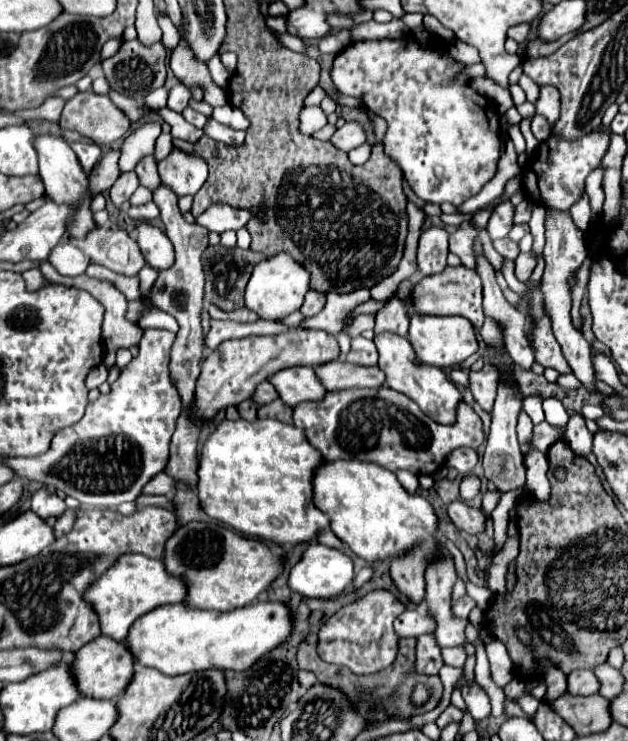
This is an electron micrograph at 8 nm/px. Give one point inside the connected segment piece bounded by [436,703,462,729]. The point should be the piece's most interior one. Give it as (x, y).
(451, 713)

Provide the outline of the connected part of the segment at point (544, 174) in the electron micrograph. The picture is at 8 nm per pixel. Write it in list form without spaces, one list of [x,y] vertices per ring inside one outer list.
[[[606,129],[604,133],[592,131],[590,135],[582,137],[580,141],[574,141],[574,143],[550,137],[546,141],[546,151],[548,151],[546,163],[548,165],[530,165],[524,171],[524,177],[522,177],[524,191],[534,201],[540,201],[540,203],[544,203],[548,207],[554,207],[554,209],[568,211],[574,203],[578,203],[582,199],[584,181],[598,167],[598,161],[602,159],[602,153],[606,153],[608,137],[610,137],[610,129]]]

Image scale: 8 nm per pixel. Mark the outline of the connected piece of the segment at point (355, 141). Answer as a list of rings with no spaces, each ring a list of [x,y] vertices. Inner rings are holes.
[[[346,121],[330,139],[338,149],[350,151],[366,143],[366,131],[358,121]]]

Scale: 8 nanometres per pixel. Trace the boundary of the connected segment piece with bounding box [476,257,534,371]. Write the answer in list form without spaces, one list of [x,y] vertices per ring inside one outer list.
[[[478,257],[476,271],[482,277],[482,285],[484,285],[484,315],[502,325],[504,343],[506,343],[510,357],[514,359],[516,365],[530,371],[532,363],[534,363],[534,353],[530,349],[530,343],[526,341],[524,319],[504,299],[498,283],[496,283],[496,273],[494,273],[494,267],[490,265],[490,261],[484,257]]]

